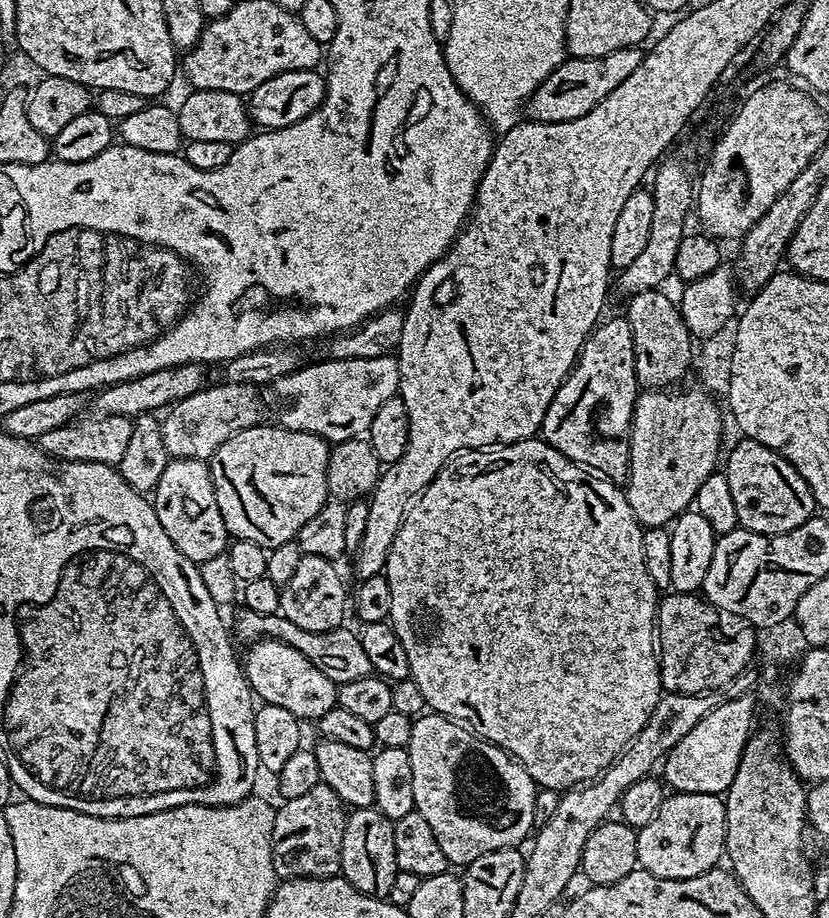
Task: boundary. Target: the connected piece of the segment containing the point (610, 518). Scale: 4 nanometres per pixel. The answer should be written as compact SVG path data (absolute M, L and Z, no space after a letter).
M543 438L516 440L512 444L501 444L487 450L477 451L473 456L476 457L473 460L466 461L465 464L453 463L451 466L445 466L433 478L430 486L426 486L426 490L412 501L408 511L405 512L402 526L398 526L398 534L394 534L394 546L390 546L390 554L386 558L386 566L382 573L390 582L390 614L388 620L398 634L402 647L406 650L406 658L410 662L410 678L414 682L418 682L418 690L422 690L424 703L433 713L447 716L449 720L454 720L457 724L463 724L464 727L471 728L483 740L489 740L491 744L497 744L499 748L503 748L508 755L514 757L524 767L526 774L530 774L532 781L540 788L553 788L555 792L563 793L565 790L583 786L595 780L597 776L602 776L605 770L632 743L632 739L646 726L654 706L662 695L658 633L656 630L658 589L655 582L650 578L650 574L646 574L646 562L642 558L644 528L634 518L634 510L630 510L630 502L623 487L617 486L608 477L601 476L585 468L584 465L576 464L570 458L566 458L561 452L554 450L554 446L547 444Z

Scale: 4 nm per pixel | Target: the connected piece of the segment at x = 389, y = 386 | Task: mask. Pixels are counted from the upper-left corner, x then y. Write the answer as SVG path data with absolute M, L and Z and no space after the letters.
M395 355L382 358L346 358L345 360L320 358L317 364L305 363L304 367L296 372L278 378L274 382L275 388L282 399L288 400L288 405L281 410L278 417L280 427L318 434L323 440L340 444L355 436L364 436L370 422L374 422L374 414L378 414L382 402L386 402L386 398L399 393L400 367Z

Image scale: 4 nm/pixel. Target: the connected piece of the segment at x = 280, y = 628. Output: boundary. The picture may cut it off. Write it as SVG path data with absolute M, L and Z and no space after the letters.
M244 608L236 616L234 636L237 641L255 642L267 638L281 640L283 644L294 646L294 650L310 658L310 662L314 662L314 666L318 666L318 670L322 670L322 674L326 674L326 678L330 678L337 686L354 682L354 678L366 678L373 675L370 658L366 658L366 650L362 650L359 635L355 631L351 632L348 626L341 626L329 632L311 632L302 630L302 626L294 626L294 622L290 622L279 614L274 616L254 614L254 610Z

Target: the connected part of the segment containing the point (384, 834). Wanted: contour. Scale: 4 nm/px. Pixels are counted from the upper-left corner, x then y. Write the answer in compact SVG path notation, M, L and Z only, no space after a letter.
M376 807L353 808L347 813L342 834L340 871L354 890L367 896L387 898L398 869L394 858L394 821L386 818Z

